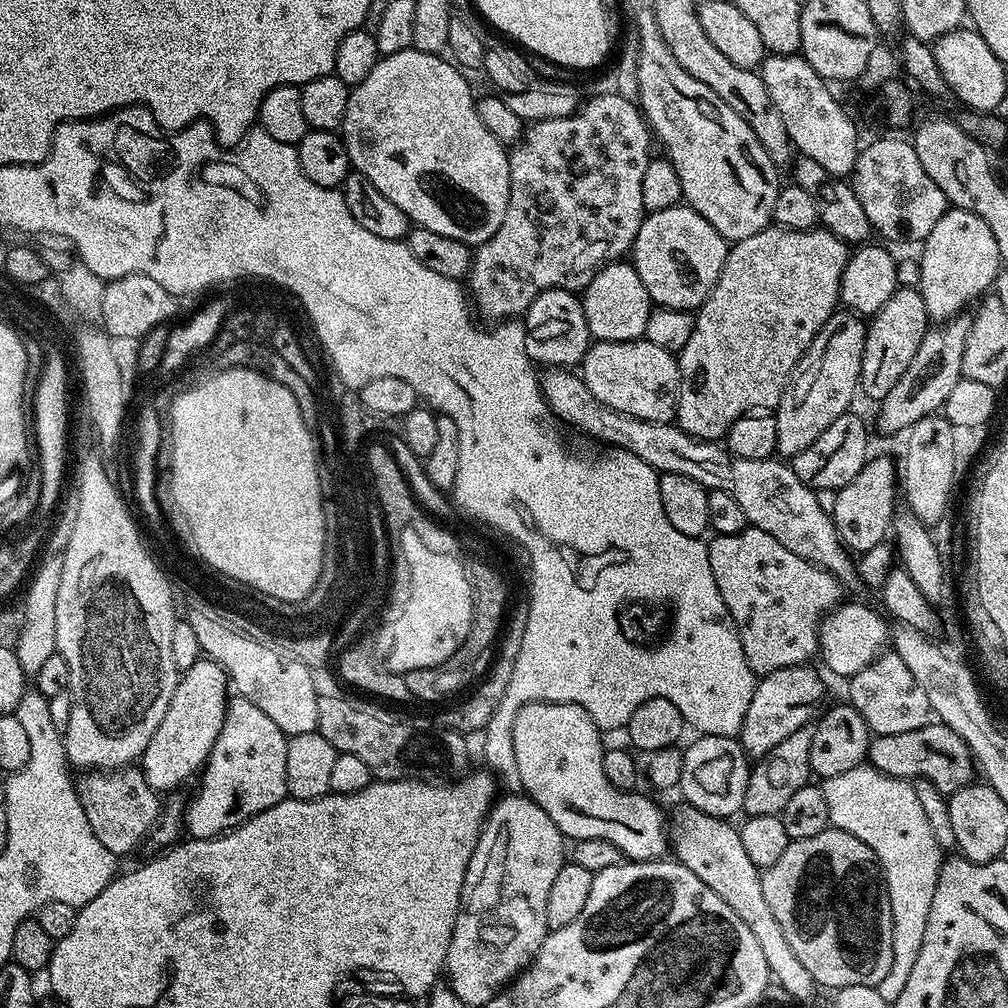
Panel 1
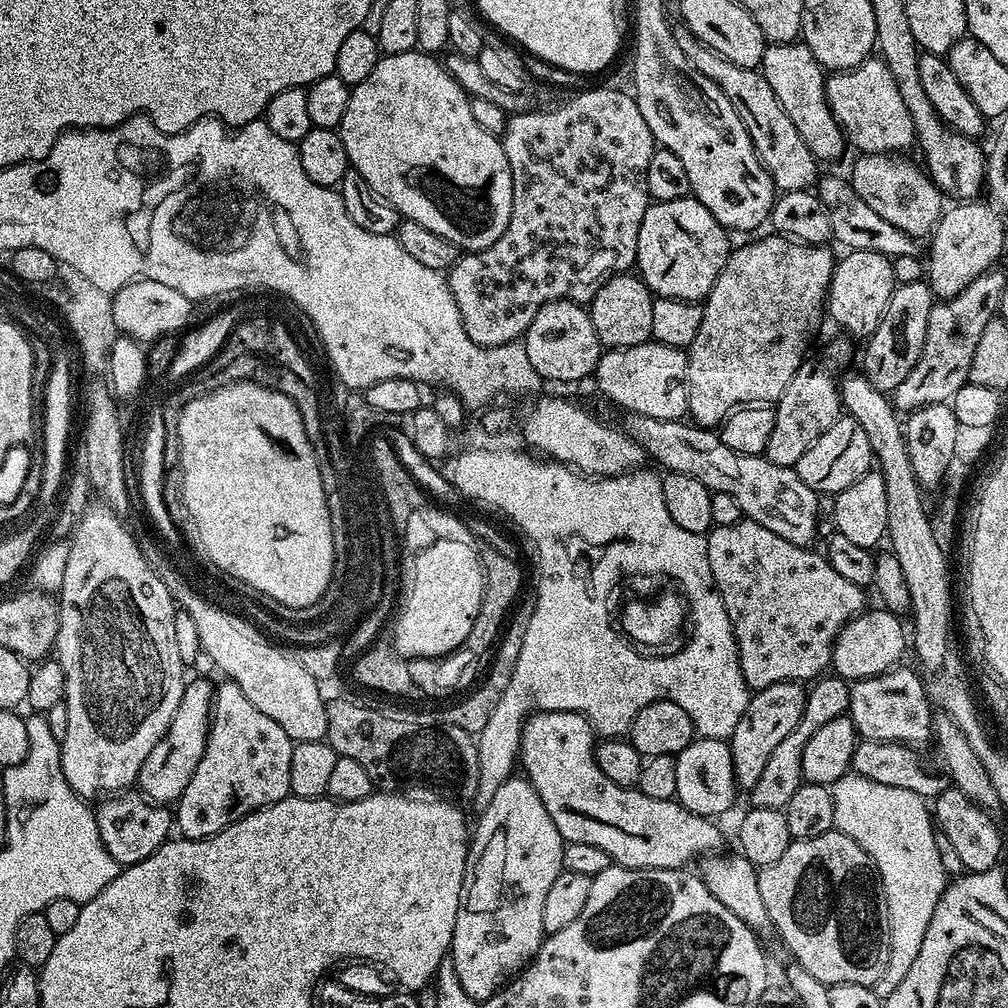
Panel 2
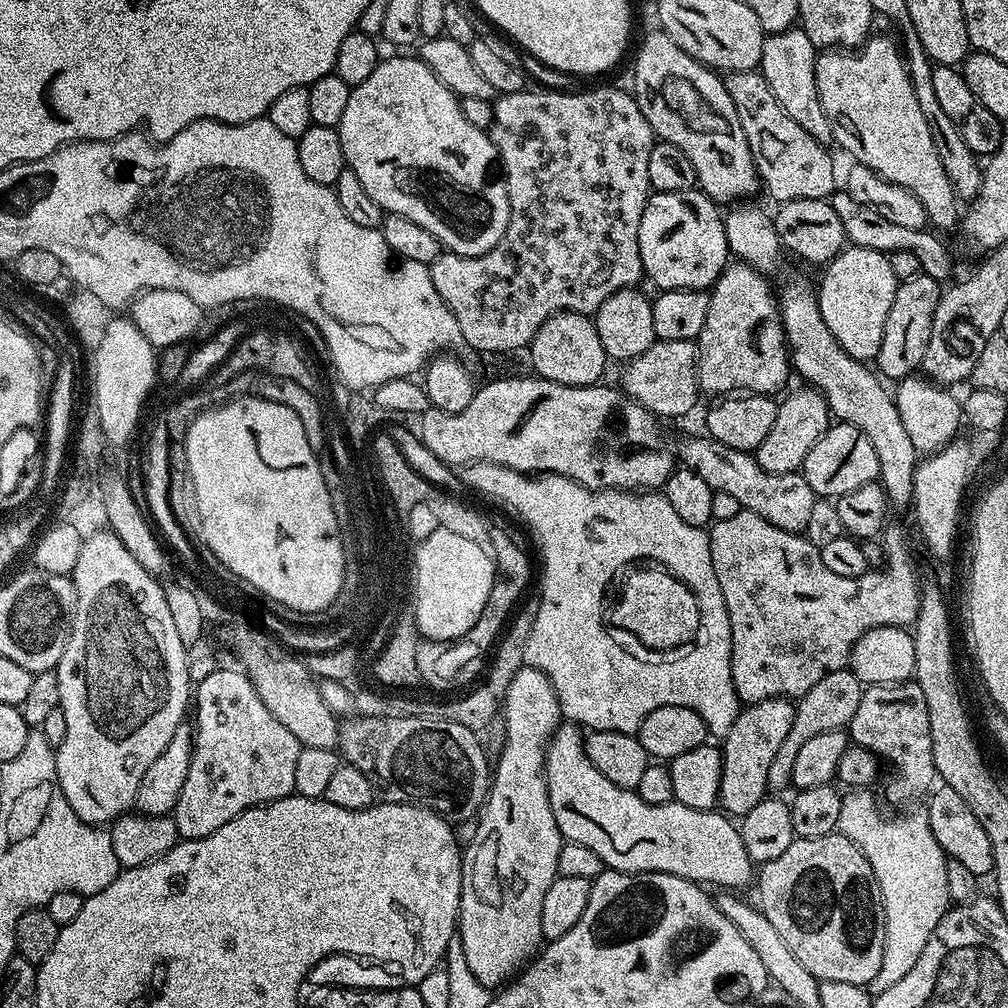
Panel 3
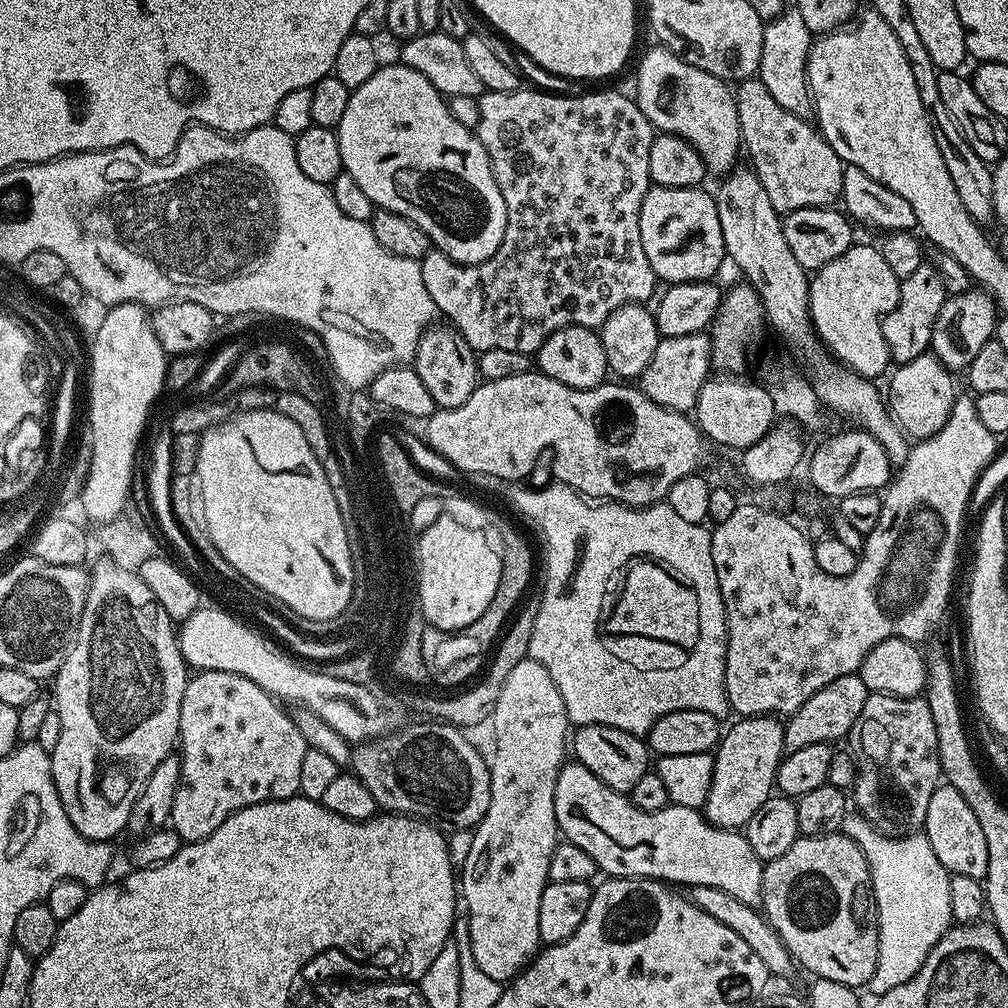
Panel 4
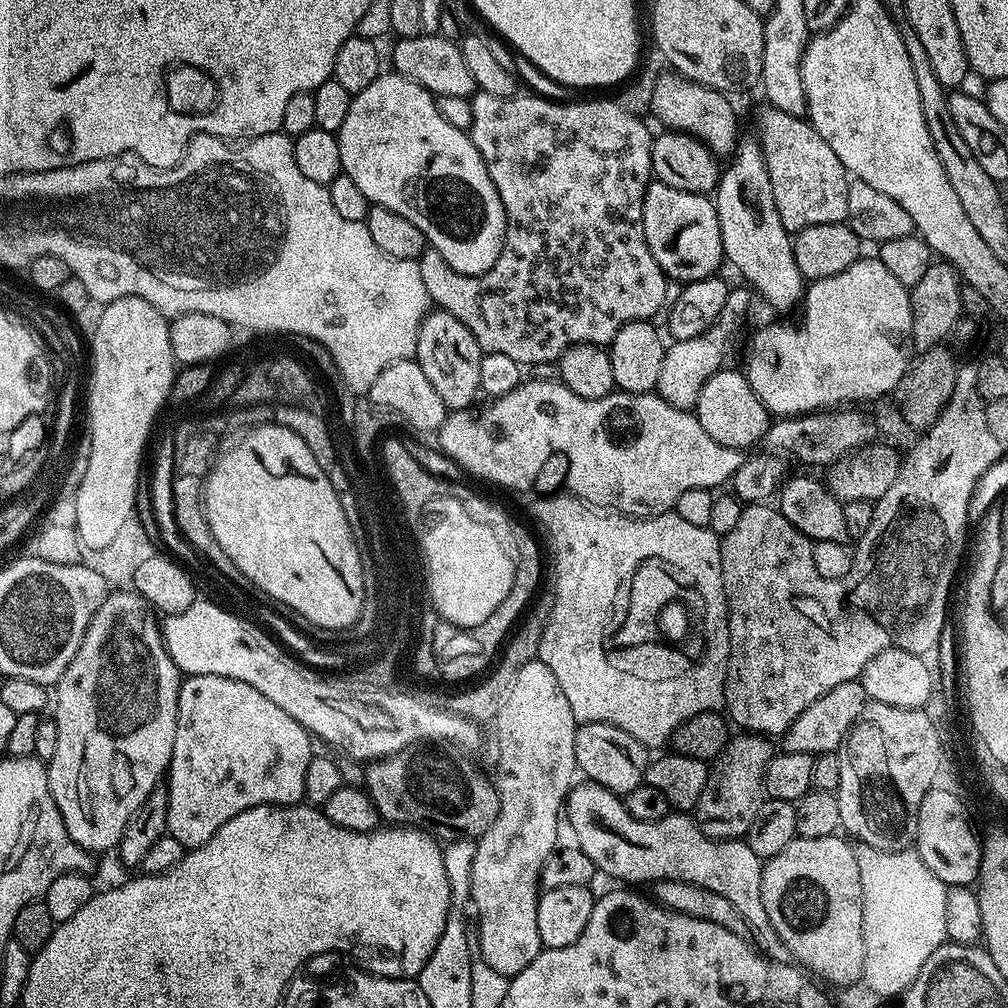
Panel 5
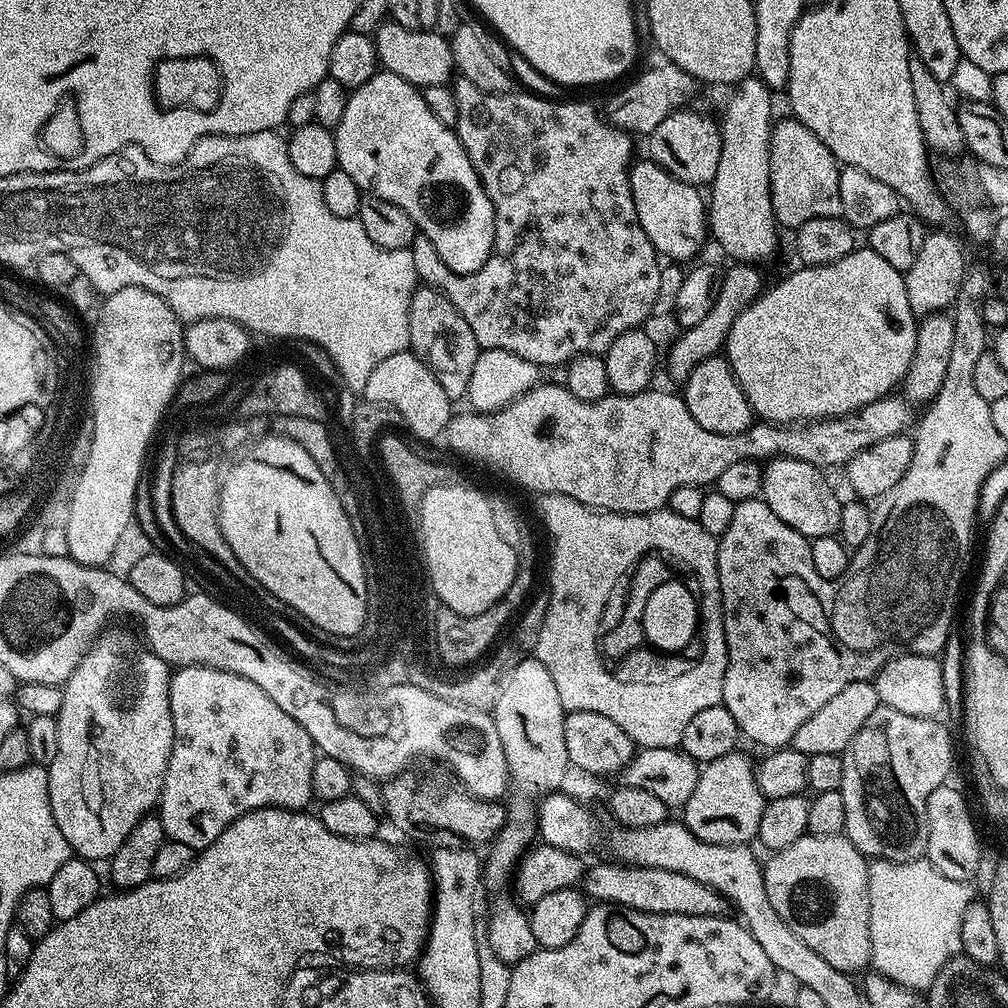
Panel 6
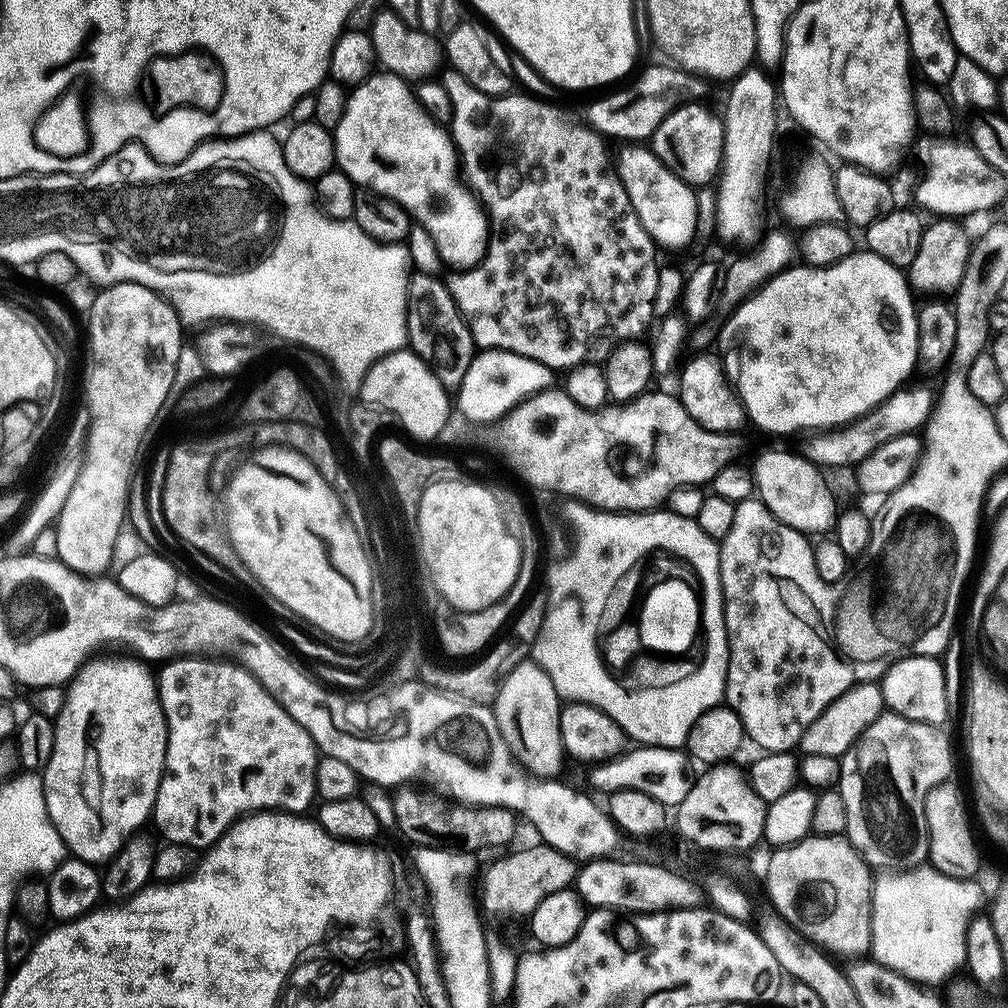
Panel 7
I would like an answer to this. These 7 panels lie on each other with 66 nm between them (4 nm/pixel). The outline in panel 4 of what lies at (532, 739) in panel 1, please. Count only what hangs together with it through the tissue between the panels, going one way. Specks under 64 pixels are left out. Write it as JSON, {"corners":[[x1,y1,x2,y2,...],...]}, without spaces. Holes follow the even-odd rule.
{"corners":[[575,762,565,763,558,774,558,782,554,786,554,814,556,815,556,826,559,835,563,837,567,843,574,846,582,846,582,850,586,850,586,854,590,854,590,858,594,858,597,869,601,873,607,874,609,877,615,878,618,876,634,876,637,878,647,878,650,880,662,880,672,886,715,886,717,890,726,890,726,894,734,894,734,898,738,898,738,902,746,902,746,906,751,908,760,908,764,891,762,890,762,878,764,877,764,864,756,857,754,850,750,850,750,842,739,831,731,828,716,828,710,821,706,819,703,811,695,808,687,808,686,806,678,806,677,804,669,803,668,807,658,810,657,812,647,812,638,806,632,804,631,799,623,792,615,792,610,790,610,786,606,786,594,774,590,774,590,770,586,770,586,766]]}

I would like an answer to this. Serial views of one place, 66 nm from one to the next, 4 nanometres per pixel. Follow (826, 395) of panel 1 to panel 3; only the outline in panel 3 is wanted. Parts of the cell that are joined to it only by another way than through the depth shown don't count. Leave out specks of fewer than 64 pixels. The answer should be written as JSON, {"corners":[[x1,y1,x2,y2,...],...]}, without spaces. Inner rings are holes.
{"corners":[[801,386,793,396,788,396,778,404,774,426,770,426,770,434,762,438,762,446,755,450,756,461,762,470,770,474,790,474,800,472,804,466,806,454,814,447,814,442,822,438,822,434,830,427,830,413,824,393,811,386]]}

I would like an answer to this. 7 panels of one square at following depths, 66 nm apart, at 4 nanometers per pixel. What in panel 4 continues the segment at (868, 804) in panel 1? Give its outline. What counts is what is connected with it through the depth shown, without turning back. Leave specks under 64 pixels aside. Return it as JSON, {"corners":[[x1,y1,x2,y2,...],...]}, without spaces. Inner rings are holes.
{"corners":[[849,814,844,818,843,835,851,838,862,850,872,875,872,898,876,901,876,921,880,924,878,938,878,962,872,977,868,979,867,991,872,991,873,997,894,990,894,986,902,986,918,974,922,962,930,954,944,933,953,923,950,910,950,882,952,876,938,862,938,854,934,854,934,846,930,846,927,836,913,834,911,836,883,836,872,826,872,823,859,814]]}

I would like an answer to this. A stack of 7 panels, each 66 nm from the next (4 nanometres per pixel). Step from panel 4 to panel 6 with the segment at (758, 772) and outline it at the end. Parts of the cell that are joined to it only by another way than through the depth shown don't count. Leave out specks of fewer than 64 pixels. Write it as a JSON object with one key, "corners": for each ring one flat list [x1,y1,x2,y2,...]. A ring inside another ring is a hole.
{"corners":[[733,750,730,754,717,760,711,760,701,767,698,786,694,786,694,794,690,794,690,798,684,803,682,822,699,840,704,840,708,844,747,845,752,842,748,840,755,841,757,839,756,831,762,822,765,803,764,796,760,793,760,787,756,781,754,760,743,756,740,750]]}

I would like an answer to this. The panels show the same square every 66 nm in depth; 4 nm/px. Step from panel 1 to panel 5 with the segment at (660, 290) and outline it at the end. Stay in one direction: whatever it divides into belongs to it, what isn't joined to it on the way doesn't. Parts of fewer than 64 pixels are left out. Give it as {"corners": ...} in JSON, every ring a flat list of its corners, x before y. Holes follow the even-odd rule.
{"corners":[[657,180,649,181,643,198,643,232,654,260,665,277,673,281,703,280,723,263,716,206,705,193,682,191]]}

